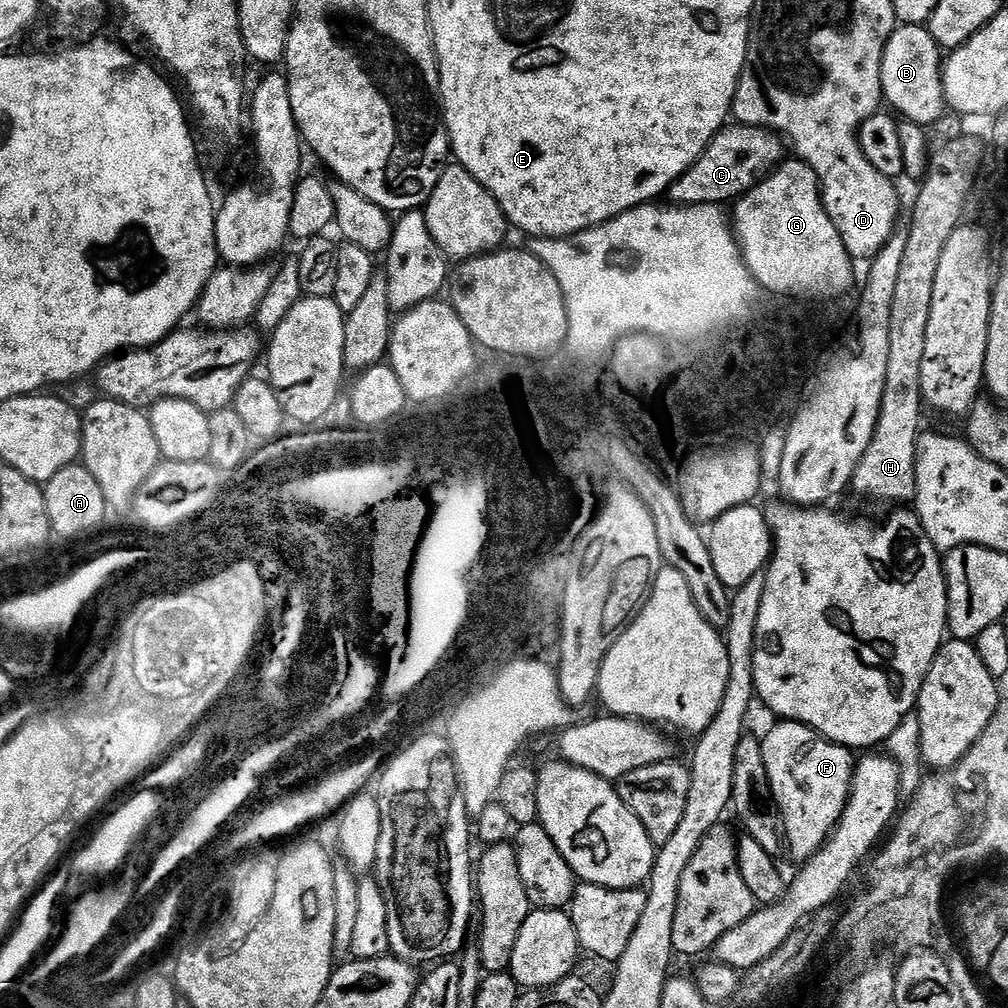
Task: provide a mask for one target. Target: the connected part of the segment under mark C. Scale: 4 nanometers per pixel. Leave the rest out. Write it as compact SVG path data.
M734 124L720 130L715 139L687 172L672 184L669 198L679 205L727 204L751 192L783 161L783 137L768 129Z

